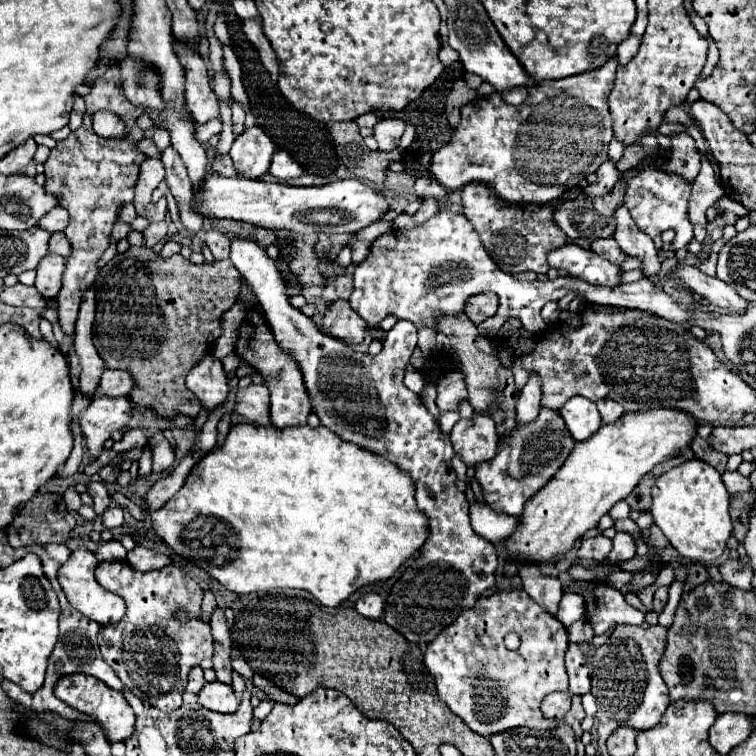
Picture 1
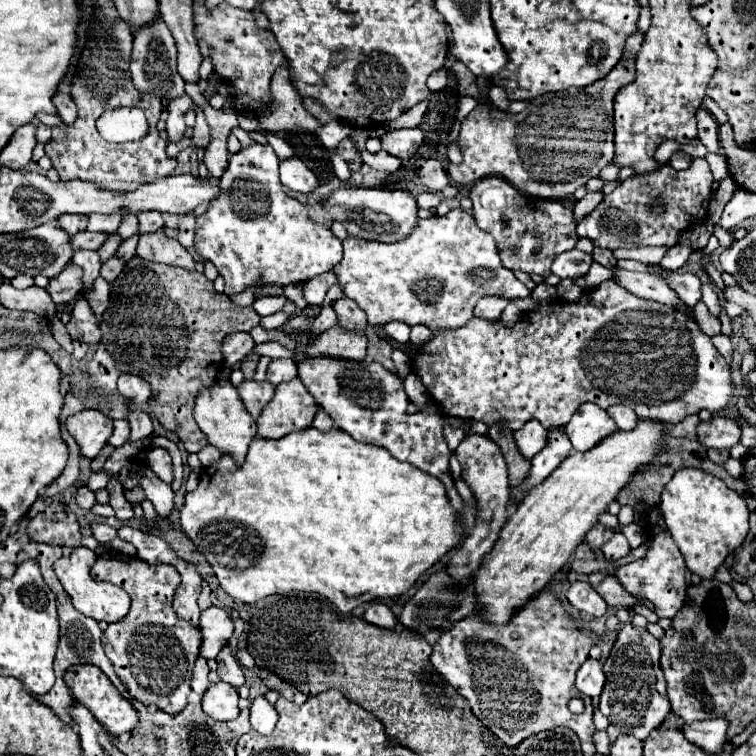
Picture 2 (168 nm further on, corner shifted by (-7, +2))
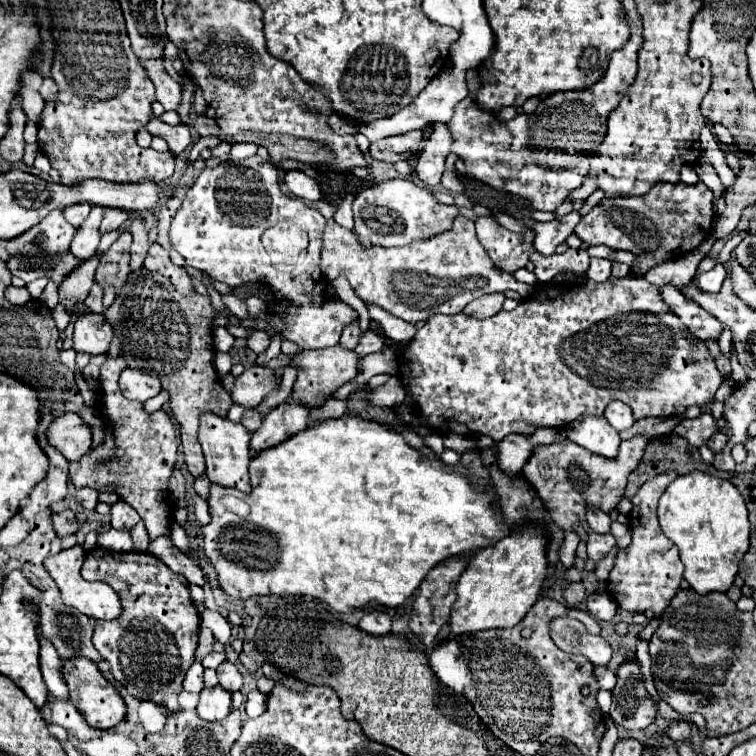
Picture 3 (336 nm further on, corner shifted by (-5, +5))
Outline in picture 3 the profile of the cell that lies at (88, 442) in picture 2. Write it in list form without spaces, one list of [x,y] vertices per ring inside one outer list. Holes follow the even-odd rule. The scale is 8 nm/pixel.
[[[73,412],[57,416],[47,428],[45,436],[47,442],[57,448],[69,462],[81,460],[81,456],[91,450],[91,430]]]

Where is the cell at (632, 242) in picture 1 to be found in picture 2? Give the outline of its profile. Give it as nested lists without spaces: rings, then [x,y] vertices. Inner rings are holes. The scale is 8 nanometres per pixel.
[[[649,265],[649,273],[663,277],[667,281],[667,285],[679,295],[679,299],[683,303],[687,303],[689,307],[693,307],[699,299],[701,299],[701,281],[693,275],[693,273],[677,273],[677,271],[665,271],[659,265]]]

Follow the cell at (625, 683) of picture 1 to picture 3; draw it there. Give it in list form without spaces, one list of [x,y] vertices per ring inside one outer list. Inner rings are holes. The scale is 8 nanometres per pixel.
[[[625,662],[617,670],[617,686],[609,716],[625,730],[645,730],[655,722],[655,702],[645,690],[637,662]]]

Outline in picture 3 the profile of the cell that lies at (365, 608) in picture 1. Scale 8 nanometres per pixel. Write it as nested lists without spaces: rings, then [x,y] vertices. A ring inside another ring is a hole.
[[[369,612],[361,618],[359,630],[371,634],[371,636],[385,636],[391,630],[391,618],[385,612]]]

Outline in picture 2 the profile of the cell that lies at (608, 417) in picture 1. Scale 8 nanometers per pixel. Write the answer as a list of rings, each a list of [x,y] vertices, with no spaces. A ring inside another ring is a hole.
[[[611,405],[611,407],[607,409],[607,413],[615,419],[617,427],[623,429],[623,431],[631,431],[631,429],[635,427],[635,423],[637,423],[635,411],[629,409],[629,407],[625,407],[625,405]]]

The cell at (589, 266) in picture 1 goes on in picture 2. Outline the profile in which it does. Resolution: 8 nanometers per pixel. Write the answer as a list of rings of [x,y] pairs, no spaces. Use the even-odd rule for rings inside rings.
[[[611,267],[611,271],[613,271],[613,281],[637,297],[651,299],[651,301],[671,305],[671,307],[683,305],[677,293],[669,289],[669,285],[663,279],[651,273],[635,273],[635,271],[619,269],[619,267]]]

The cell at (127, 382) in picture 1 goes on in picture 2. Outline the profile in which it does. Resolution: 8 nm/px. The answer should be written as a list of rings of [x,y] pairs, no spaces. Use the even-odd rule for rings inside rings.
[[[121,373],[119,375],[119,381],[117,381],[117,389],[121,395],[125,395],[129,401],[141,405],[149,399],[151,395],[151,389],[149,389],[149,383],[139,377],[139,375],[129,375],[129,373]]]

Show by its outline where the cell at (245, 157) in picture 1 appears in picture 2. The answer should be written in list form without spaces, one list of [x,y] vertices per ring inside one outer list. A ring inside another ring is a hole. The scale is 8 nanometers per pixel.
[[[251,145],[231,155],[229,167],[221,177],[221,195],[213,201],[207,213],[197,217],[195,249],[201,259],[213,261],[217,271],[225,277],[225,295],[235,295],[253,283],[305,283],[311,277],[329,271],[343,259],[343,243],[333,235],[329,227],[313,223],[307,215],[307,207],[287,197],[279,181],[279,157],[271,145]]]

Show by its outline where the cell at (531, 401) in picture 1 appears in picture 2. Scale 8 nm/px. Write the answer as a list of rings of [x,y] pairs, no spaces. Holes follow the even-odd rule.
[[[531,419],[527,421],[519,433],[515,433],[515,441],[519,445],[519,451],[531,459],[535,453],[539,453],[539,449],[543,449],[543,441],[545,441],[545,433],[547,429],[537,421],[537,419]]]

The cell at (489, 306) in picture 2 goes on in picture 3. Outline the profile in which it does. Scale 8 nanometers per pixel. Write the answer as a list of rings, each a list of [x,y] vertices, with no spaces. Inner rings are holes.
[[[489,294],[485,298],[477,298],[473,302],[469,302],[469,306],[465,306],[465,314],[475,316],[475,318],[489,318],[495,316],[497,312],[501,312],[505,296],[503,294]]]

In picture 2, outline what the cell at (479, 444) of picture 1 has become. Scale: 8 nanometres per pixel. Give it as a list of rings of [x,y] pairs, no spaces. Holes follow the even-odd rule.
[[[469,433],[457,447],[455,451],[461,467],[463,467],[463,479],[465,483],[471,487],[473,495],[477,497],[479,503],[479,515],[477,515],[477,523],[475,529],[469,533],[469,537],[465,539],[465,543],[457,549],[457,553],[451,557],[449,561],[449,569],[453,573],[453,577],[467,585],[469,577],[479,569],[483,557],[493,549],[499,531],[503,527],[503,523],[507,521],[507,511],[509,511],[509,479],[507,479],[507,463],[505,457],[499,449],[499,445],[487,437],[487,435],[479,435],[479,433]]]

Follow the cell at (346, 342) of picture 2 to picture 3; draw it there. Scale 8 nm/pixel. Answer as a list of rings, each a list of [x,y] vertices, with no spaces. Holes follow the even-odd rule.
[[[333,346],[329,350],[303,350],[295,356],[293,366],[297,368],[297,380],[293,384],[293,402],[305,408],[321,408],[343,384],[353,380],[359,370],[359,358],[355,352],[343,346]]]

